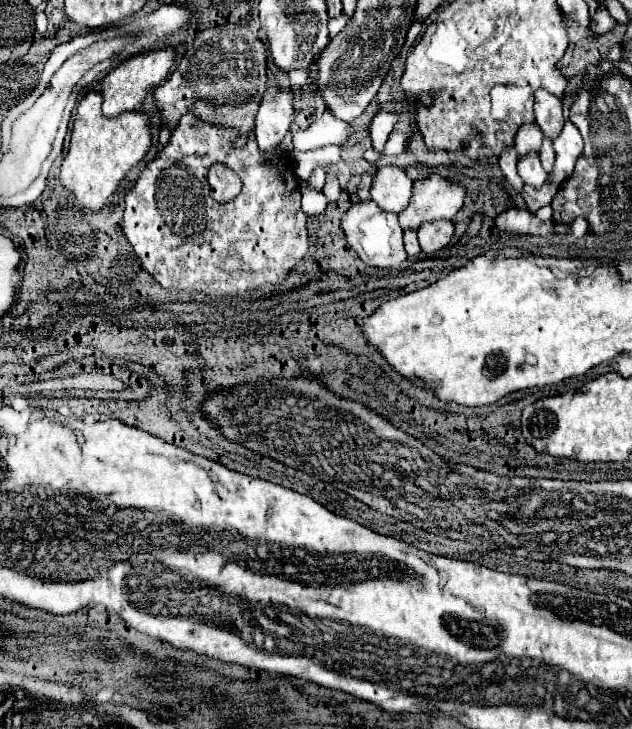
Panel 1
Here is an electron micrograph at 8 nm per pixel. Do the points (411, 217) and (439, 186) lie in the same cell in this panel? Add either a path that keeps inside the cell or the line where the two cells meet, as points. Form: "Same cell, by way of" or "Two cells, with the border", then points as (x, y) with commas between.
Same cell, by way of (422, 212), (437, 186)

